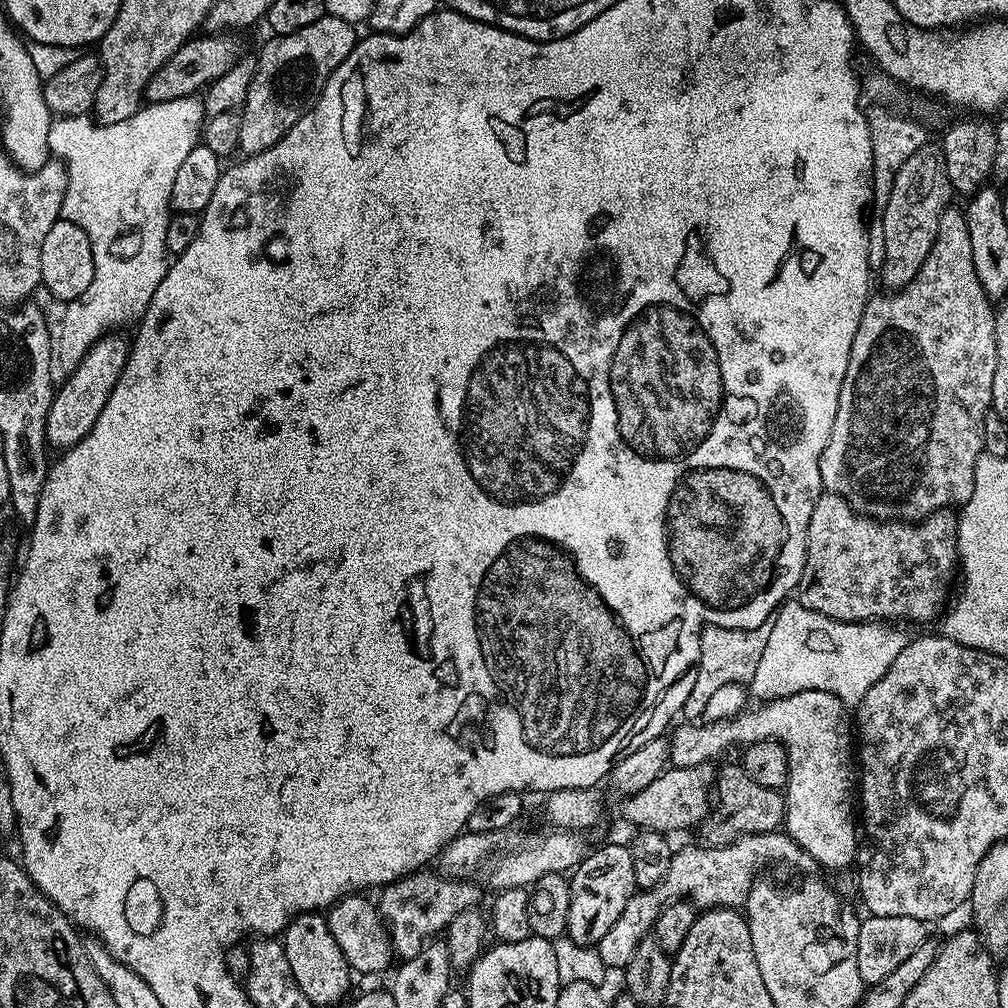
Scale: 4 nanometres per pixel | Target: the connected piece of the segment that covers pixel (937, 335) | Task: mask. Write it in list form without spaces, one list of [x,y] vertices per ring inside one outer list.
[[[949,206],[942,214],[942,222],[938,226],[938,238],[934,242],[934,246],[930,250],[926,262],[922,262],[922,266],[918,270],[918,274],[915,278],[913,278],[905,288],[884,295],[888,296],[873,295],[871,299],[869,299],[868,304],[864,307],[862,318],[860,319],[858,334],[854,334],[854,346],[850,346],[850,362],[846,366],[846,378],[842,378],[842,390],[838,394],[838,414],[832,423],[830,438],[826,442],[826,450],[822,450],[820,473],[822,474],[824,491],[838,494],[849,504],[849,506],[851,506],[851,508],[853,508],[853,510],[855,510],[855,512],[861,512],[863,516],[870,516],[874,520],[919,522],[935,512],[943,512],[951,509],[953,506],[963,506],[970,498],[970,494],[974,494],[974,466],[978,462],[981,452],[984,451],[984,419],[992,408],[992,387],[994,386],[994,370],[996,369],[996,313],[994,311],[993,301],[988,299],[986,290],[982,290],[982,282],[978,282],[978,273],[974,270],[974,254],[970,247],[970,226],[966,226],[966,218],[959,207],[956,209],[956,206]]]

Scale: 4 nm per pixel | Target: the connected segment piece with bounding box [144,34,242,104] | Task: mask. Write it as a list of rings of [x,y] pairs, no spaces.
[[[201,34],[193,35],[191,40],[174,53],[157,72],[153,80],[148,84],[144,92],[144,100],[150,104],[165,104],[174,102],[174,98],[186,98],[187,96],[196,96],[202,93],[222,78],[236,62],[240,60],[242,51],[240,44],[235,40],[232,34]]]

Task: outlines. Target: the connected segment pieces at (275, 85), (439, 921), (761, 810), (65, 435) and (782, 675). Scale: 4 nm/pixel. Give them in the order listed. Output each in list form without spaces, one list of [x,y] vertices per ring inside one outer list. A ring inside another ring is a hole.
[[[325,14],[296,33],[271,37],[272,41],[255,57],[256,73],[240,112],[240,152],[244,156],[270,150],[270,146],[280,141],[290,126],[316,103],[332,71],[346,59],[350,50],[354,50],[358,39],[356,32],[357,29],[342,18]]]
[[[417,870],[402,876],[393,884],[384,885],[378,892],[380,917],[384,919],[389,936],[394,938],[401,961],[414,958],[414,954],[420,951],[426,942],[439,937],[447,929],[449,922],[459,912],[476,908],[478,904],[475,883],[454,880],[435,871],[428,871],[430,870]]]
[[[732,762],[717,771],[714,807],[704,823],[699,825],[698,833],[705,845],[728,844],[739,836],[777,831],[784,823],[785,811],[783,791],[758,786],[758,782],[754,782],[754,778],[750,778],[750,774],[746,774],[739,763]]]
[[[105,334],[100,341],[89,350],[78,367],[71,369],[68,381],[55,389],[50,414],[46,417],[46,434],[48,443],[53,449],[67,450],[74,447],[98,422],[98,414],[106,406],[118,378],[128,361],[130,344],[120,334]]]
[[[792,598],[787,601],[775,613],[774,619],[771,621],[772,629],[770,630],[770,638],[766,642],[766,651],[762,653],[762,659],[758,661],[758,670],[754,670],[754,678],[750,682],[750,692],[757,701],[767,702],[770,700],[780,700],[783,696],[790,694],[798,694],[802,690],[822,690],[834,694],[845,706],[855,706],[862,702],[862,698],[866,698],[866,690],[870,690],[870,686],[874,686],[874,682],[878,682],[878,678],[882,678],[882,674],[886,674],[886,670],[890,670],[890,666],[894,666],[894,658],[898,658],[898,654],[908,644],[909,633],[903,632],[903,627],[897,626],[892,622],[865,622],[862,624],[851,624],[845,620],[831,620],[828,616],[818,614],[814,610],[804,608],[800,605],[799,599]]]

